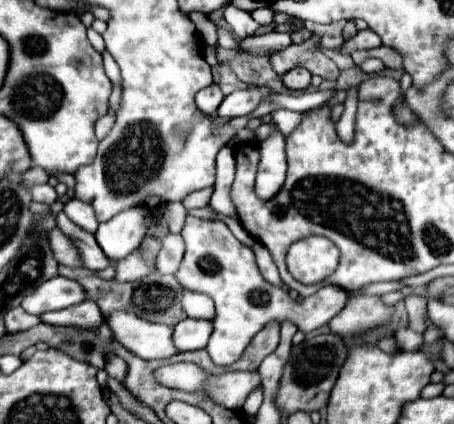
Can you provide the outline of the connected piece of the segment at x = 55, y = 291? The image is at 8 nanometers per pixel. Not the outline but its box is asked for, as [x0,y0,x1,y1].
[21,277,87,315]

